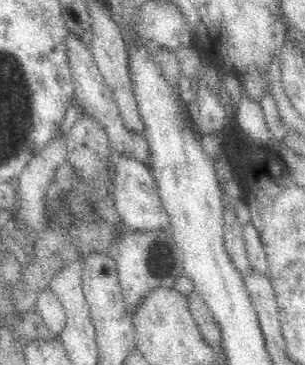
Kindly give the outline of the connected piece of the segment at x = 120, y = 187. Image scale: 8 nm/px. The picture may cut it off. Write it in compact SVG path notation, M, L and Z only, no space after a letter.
M119 155L116 158L113 200L124 231L133 233L167 229L168 216L163 210L154 176L146 166L128 156Z

